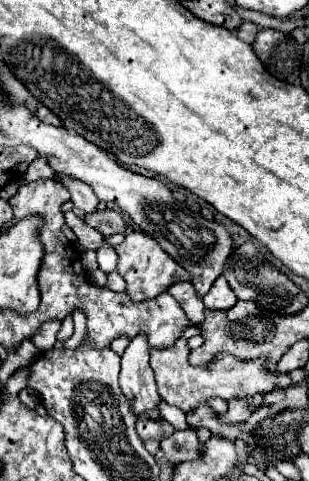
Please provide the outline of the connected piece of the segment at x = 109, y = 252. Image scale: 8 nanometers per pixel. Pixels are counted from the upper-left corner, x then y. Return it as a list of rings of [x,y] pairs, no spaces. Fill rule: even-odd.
[[[103,243],[101,249],[97,249],[97,261],[99,261],[99,269],[103,269],[105,273],[117,271],[117,253],[113,247],[109,247],[107,243]]]

